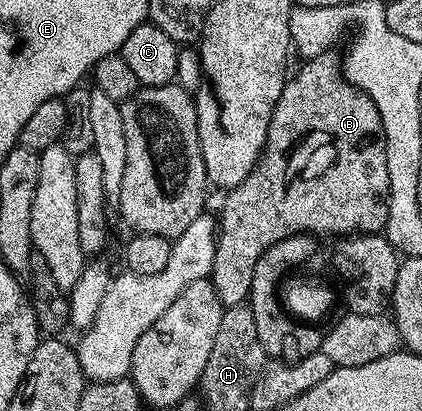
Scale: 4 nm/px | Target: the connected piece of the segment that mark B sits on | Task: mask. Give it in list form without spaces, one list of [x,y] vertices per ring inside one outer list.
[[[332,52],[320,54],[317,58],[305,61],[304,67],[293,73],[287,79],[282,88],[282,96],[278,96],[278,104],[270,116],[270,128],[266,132],[266,144],[260,154],[260,159],[256,162],[256,167],[230,191],[223,195],[224,207],[218,213],[218,229],[216,232],[216,251],[214,252],[214,264],[210,279],[214,292],[224,308],[229,306],[238,306],[249,301],[252,292],[252,277],[254,276],[254,264],[258,264],[258,256],[266,248],[278,244],[278,240],[286,240],[286,236],[295,234],[311,234],[321,236],[320,234],[336,234],[335,236],[351,236],[354,234],[375,234],[383,231],[388,222],[388,169],[386,168],[386,152],[382,135],[382,120],[378,116],[378,108],[372,100],[355,86],[351,86],[343,76],[342,62],[339,57],[335,58]]]

